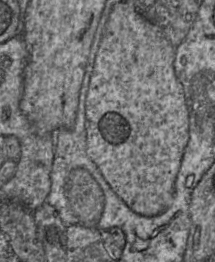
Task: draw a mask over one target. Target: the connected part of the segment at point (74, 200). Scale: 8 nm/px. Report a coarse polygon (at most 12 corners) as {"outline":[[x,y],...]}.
{"outline":[[86,169],[70,172],[66,196],[79,224],[96,227],[105,196]]}

